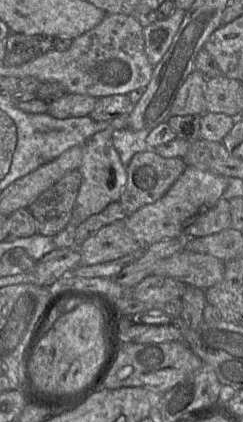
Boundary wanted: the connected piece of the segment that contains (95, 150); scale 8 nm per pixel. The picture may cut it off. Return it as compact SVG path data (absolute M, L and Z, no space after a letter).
M110 124L103 131L95 133L84 145L83 158L78 171L82 176L82 182L78 191L72 216L60 233L53 236L53 242L57 249L77 247L75 231L87 218L100 213L108 204L119 202L127 183L127 171L123 166L119 154L112 144L113 126Z

